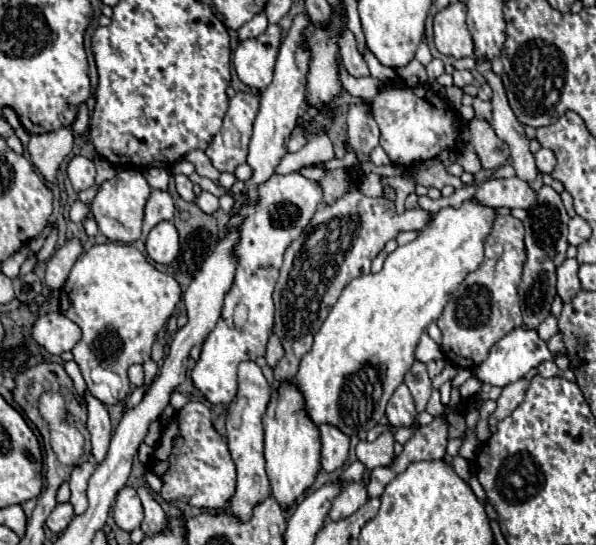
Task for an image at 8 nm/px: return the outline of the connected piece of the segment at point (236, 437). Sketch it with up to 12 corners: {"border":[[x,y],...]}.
{"border":[[254,361],[238,367],[228,407],[236,493],[224,509],[238,521],[270,497],[262,417],[270,385]]}

